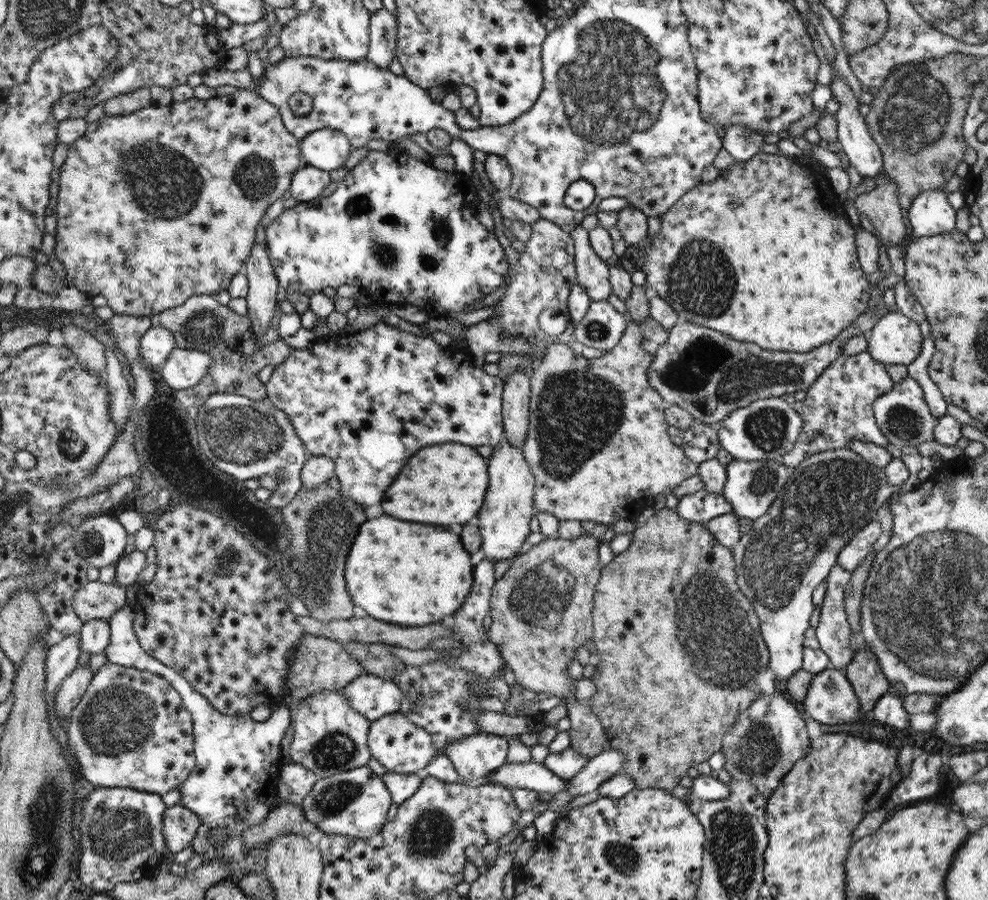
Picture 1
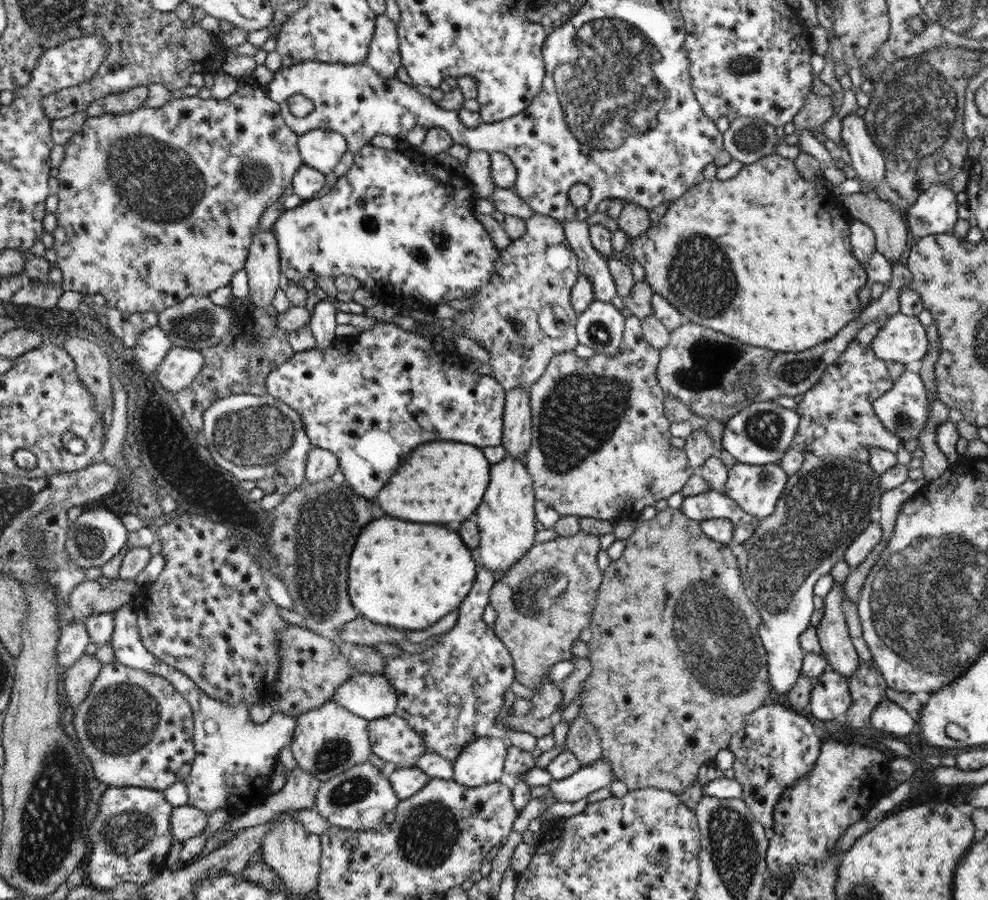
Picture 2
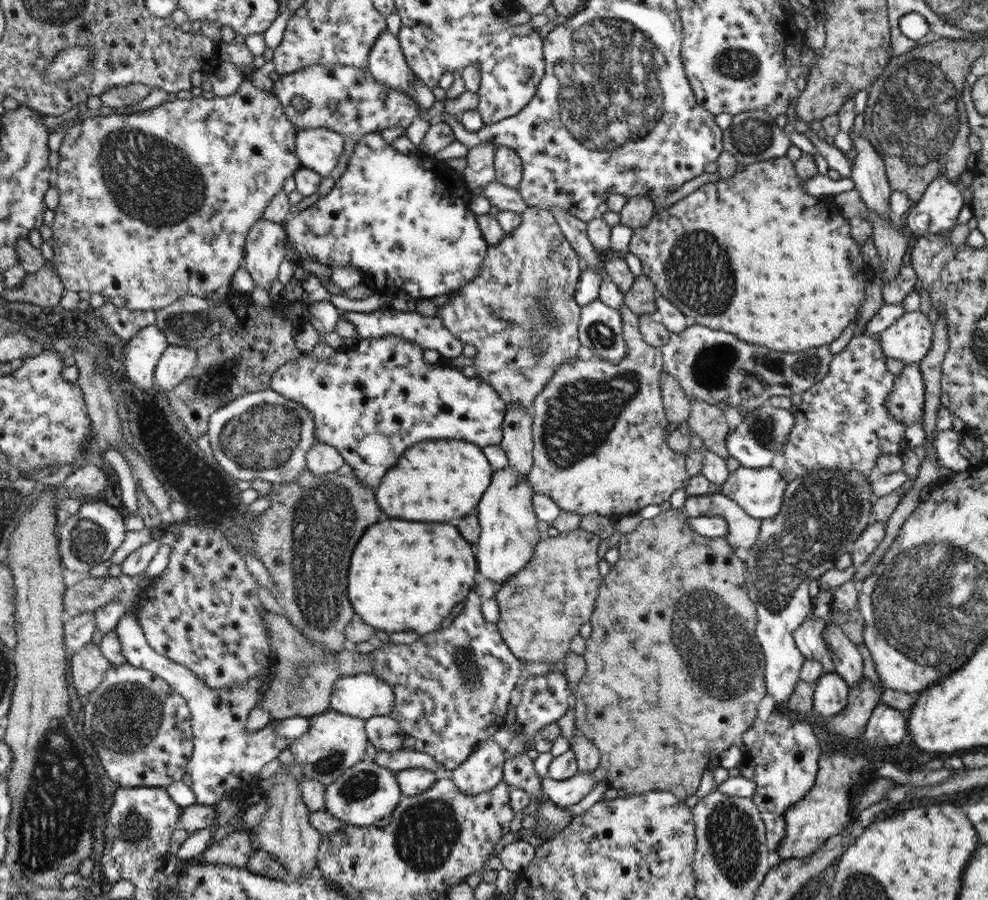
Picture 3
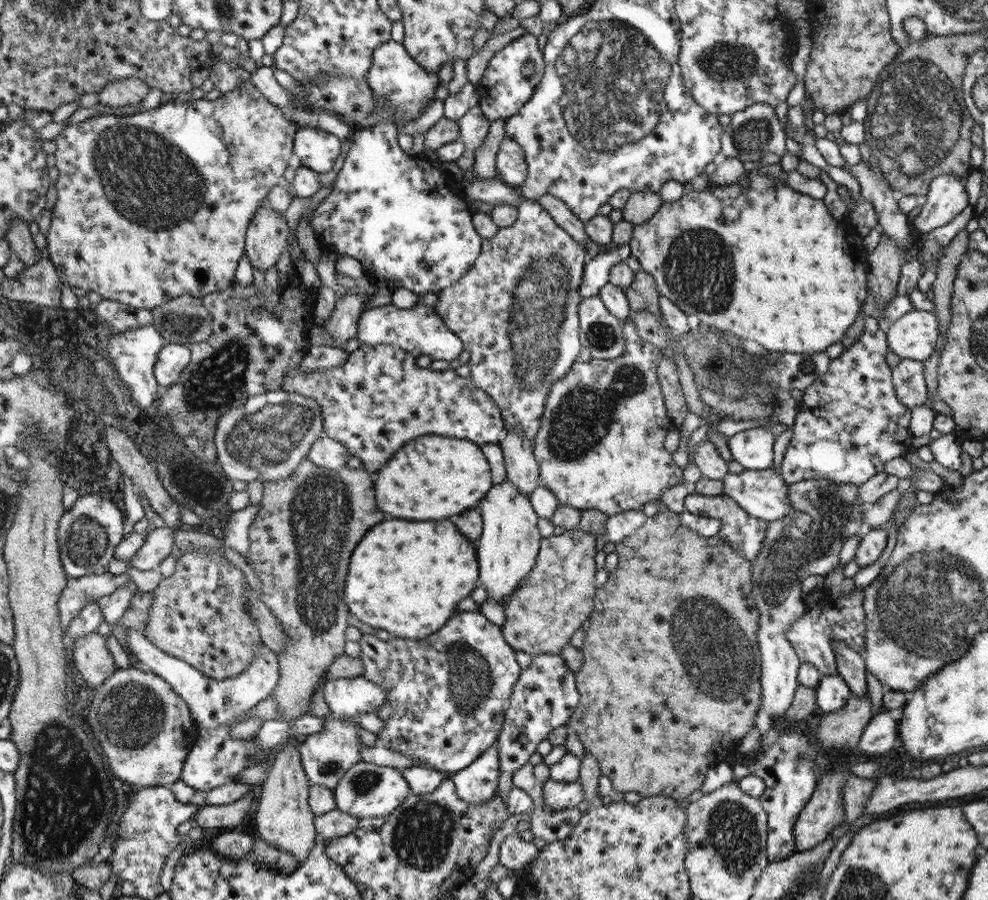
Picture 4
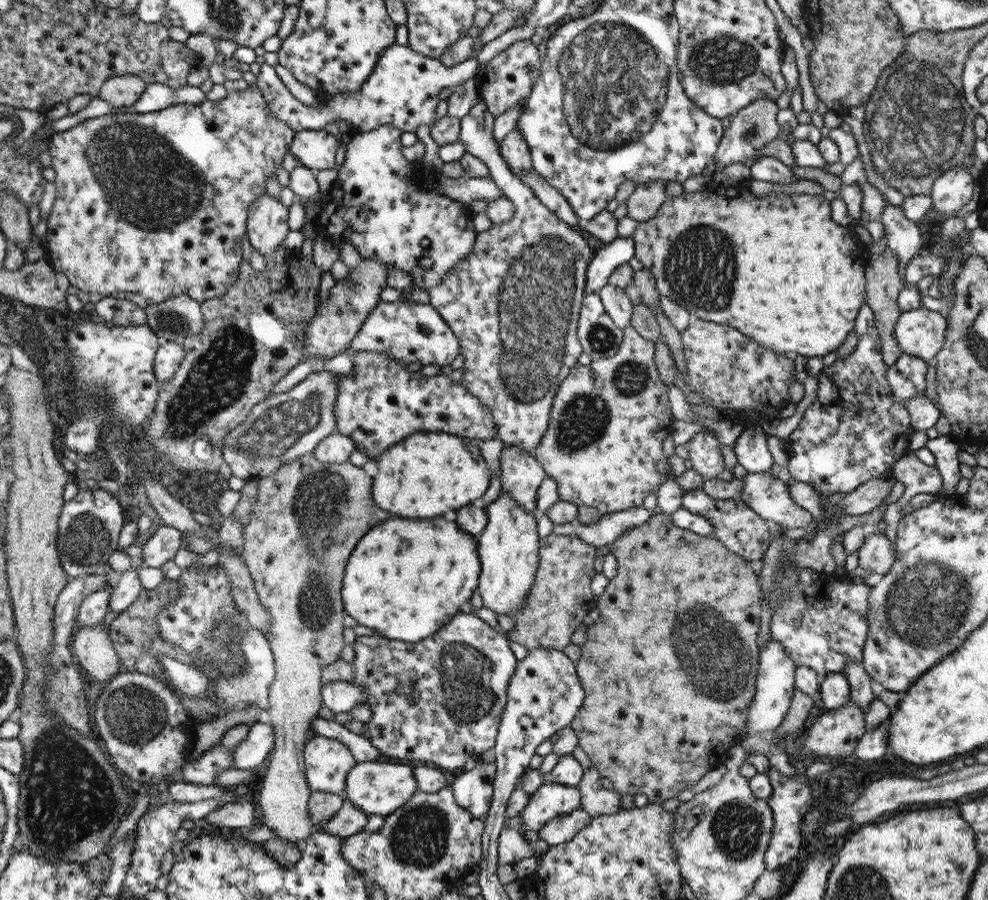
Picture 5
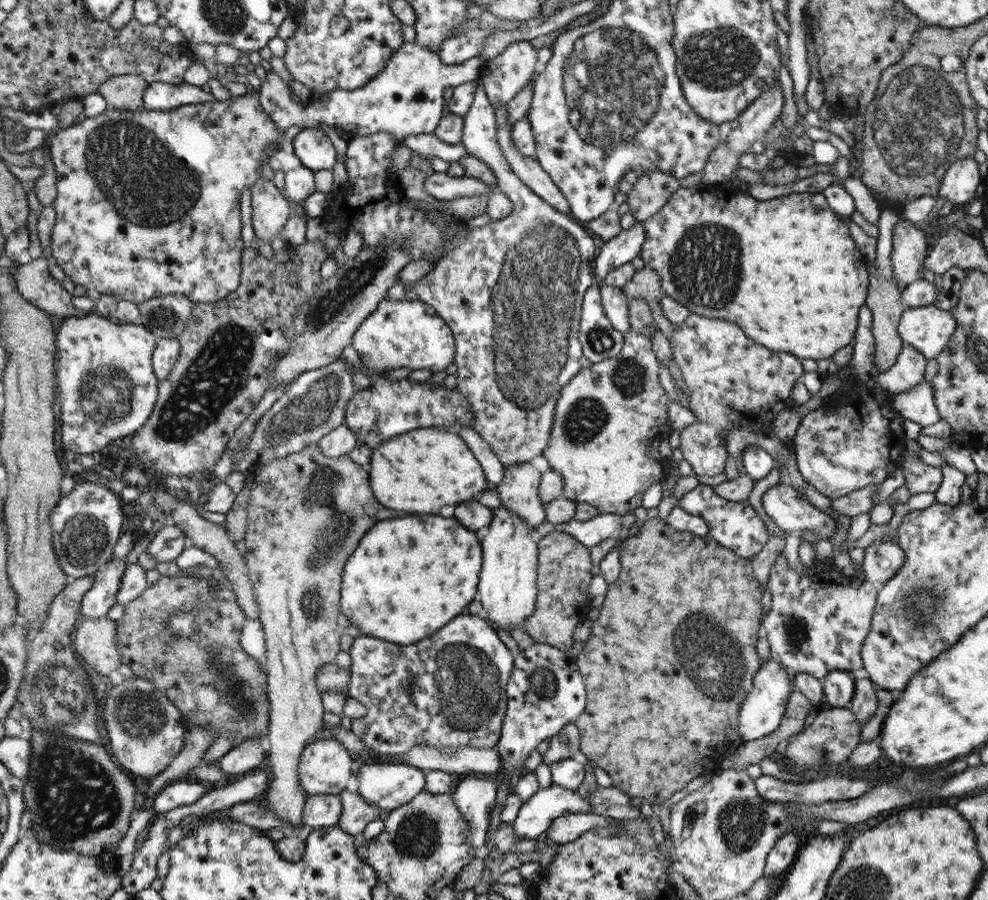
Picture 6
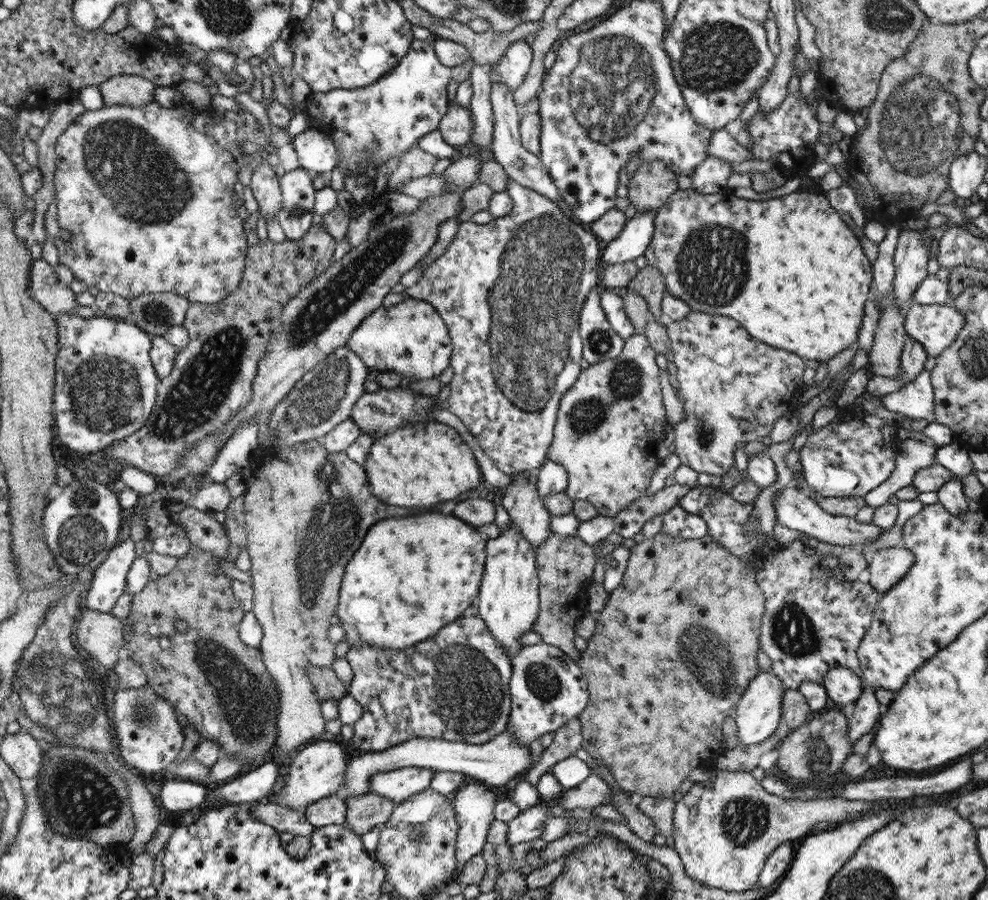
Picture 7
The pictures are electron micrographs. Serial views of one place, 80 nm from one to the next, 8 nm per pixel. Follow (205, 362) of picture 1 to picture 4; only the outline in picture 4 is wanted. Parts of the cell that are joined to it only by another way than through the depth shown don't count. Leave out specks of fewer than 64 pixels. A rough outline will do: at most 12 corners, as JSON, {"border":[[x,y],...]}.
{"border":[[165,344],[158,385],[173,386],[192,359],[187,344]]}

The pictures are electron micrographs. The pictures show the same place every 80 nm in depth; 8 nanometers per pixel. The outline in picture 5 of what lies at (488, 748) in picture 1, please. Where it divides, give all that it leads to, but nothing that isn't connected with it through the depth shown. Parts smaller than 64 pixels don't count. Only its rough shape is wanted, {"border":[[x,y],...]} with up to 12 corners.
{"border":[[496,763],[451,776],[453,797],[475,819],[486,819],[493,799]]}

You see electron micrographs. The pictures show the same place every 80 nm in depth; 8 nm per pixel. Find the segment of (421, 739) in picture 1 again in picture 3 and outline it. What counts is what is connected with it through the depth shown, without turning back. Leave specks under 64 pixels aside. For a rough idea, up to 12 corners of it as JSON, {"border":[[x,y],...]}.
{"border":[[373,716],[365,722],[377,751],[405,748],[400,723],[394,717]]}

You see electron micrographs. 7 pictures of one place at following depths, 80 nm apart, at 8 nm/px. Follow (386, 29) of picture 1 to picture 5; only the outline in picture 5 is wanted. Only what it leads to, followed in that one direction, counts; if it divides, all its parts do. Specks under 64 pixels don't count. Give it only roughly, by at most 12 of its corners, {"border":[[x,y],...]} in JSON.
{"border":[[394,43],[358,91],[331,94],[351,135],[436,122],[440,90],[477,79]]}

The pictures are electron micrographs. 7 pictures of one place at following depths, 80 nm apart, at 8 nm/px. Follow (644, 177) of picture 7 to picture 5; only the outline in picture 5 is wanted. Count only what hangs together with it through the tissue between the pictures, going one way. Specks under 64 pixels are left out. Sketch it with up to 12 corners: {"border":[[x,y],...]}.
{"border":[[667,182],[640,184],[625,202],[627,217],[650,220],[668,198]]}

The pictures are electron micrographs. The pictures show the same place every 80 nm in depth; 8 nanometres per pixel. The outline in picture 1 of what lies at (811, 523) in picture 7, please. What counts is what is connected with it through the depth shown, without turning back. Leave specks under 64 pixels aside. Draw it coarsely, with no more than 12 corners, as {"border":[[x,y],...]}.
{"border":[[779,461],[727,464],[723,496],[741,518],[760,518],[790,476]]}

